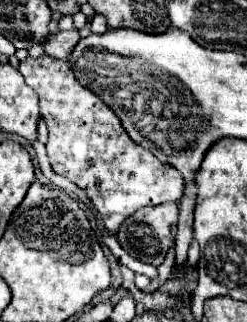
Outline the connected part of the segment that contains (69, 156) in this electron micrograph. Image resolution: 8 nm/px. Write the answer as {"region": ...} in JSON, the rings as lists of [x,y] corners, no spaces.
{"region":[[[44,55],[42,59],[28,57],[26,61],[20,63],[20,73],[24,75],[26,83],[40,97],[40,113],[48,125],[48,131],[50,131],[50,141],[46,145],[46,151],[48,151],[52,171],[70,179],[74,185],[78,185],[80,189],[86,191],[88,199],[96,205],[98,213],[102,215],[104,227],[112,235],[118,233],[122,221],[126,217],[130,217],[134,211],[146,207],[146,205],[154,207],[154,205],[160,205],[166,201],[182,199],[182,195],[184,195],[182,175],[178,171],[174,171],[174,167],[160,163],[154,157],[154,153],[150,153],[148,149],[142,149],[138,143],[134,143],[128,137],[128,133],[124,131],[116,113],[100,97],[96,97],[96,93],[92,93],[90,89],[86,89],[78,83],[70,63],[48,57],[48,55]]]}

